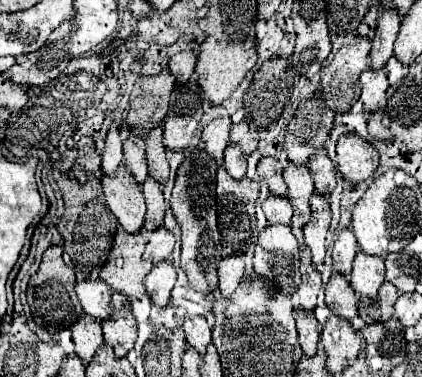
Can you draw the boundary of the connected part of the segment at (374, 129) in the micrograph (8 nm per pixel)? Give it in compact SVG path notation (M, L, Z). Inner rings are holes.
M380 111L374 113L374 115L370 115L368 133L370 133L372 137L376 137L376 139L382 139L382 141L386 141L386 139L390 137L390 127L384 127L384 125L382 125L382 113L380 113Z

